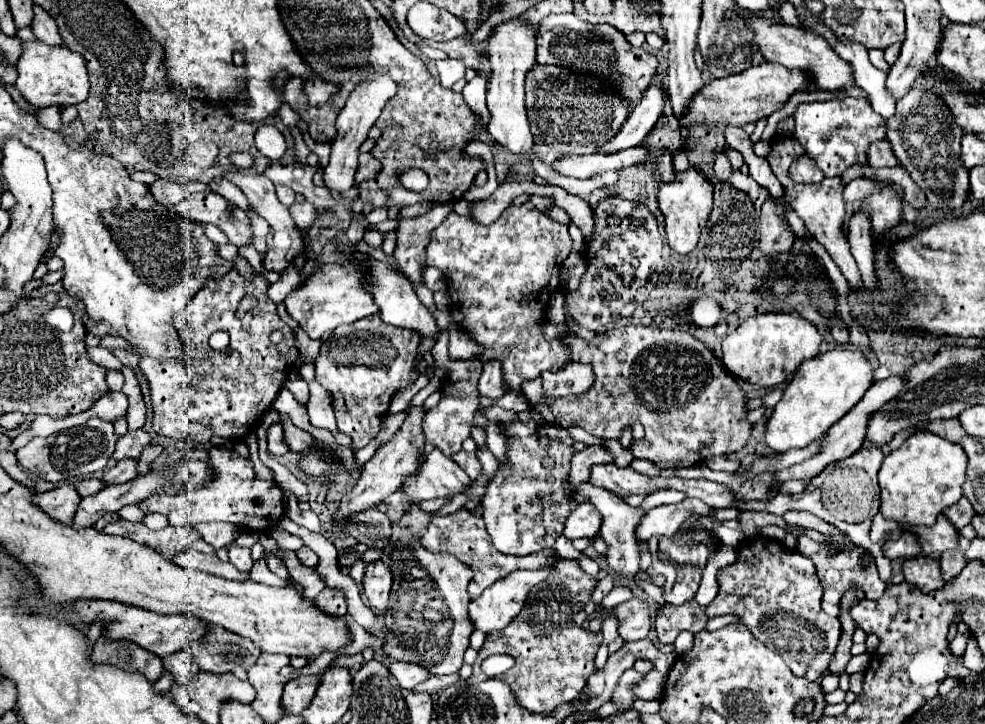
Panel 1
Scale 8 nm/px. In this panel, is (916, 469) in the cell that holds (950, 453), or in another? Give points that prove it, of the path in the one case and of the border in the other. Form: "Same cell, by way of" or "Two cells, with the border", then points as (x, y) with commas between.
Same cell, by way of (933, 463)

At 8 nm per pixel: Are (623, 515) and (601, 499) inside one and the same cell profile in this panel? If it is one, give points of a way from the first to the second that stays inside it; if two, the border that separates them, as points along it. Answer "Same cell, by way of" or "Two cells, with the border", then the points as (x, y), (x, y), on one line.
Same cell, by way of (612, 508)

